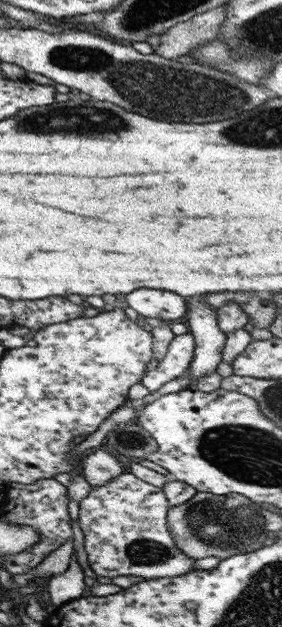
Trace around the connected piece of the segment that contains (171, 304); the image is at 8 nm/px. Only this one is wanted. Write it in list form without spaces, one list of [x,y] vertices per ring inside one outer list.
[[[137,288],[125,296],[127,307],[133,308],[144,318],[159,318],[161,321],[173,322],[186,313],[184,297],[173,292],[159,292],[149,288]]]

